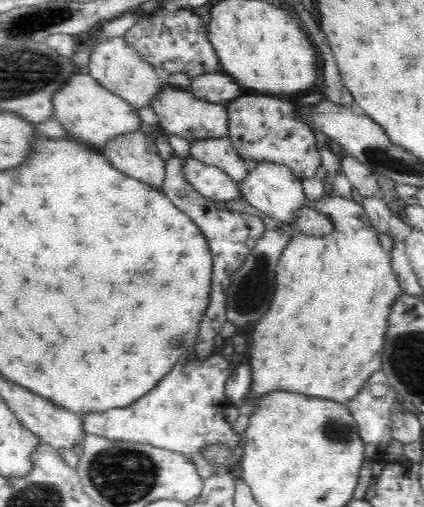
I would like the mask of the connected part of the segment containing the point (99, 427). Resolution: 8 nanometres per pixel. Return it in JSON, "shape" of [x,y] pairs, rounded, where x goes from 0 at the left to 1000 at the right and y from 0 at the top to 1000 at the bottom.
{"shape":[[[502,698],[488,710],[465,710],[465,718],[441,714],[441,718],[417,718],[389,746],[384,753],[370,757],[347,781],[323,789],[318,797],[300,805],[262,805],[248,811],[210,811],[189,821],[189,836],[200,852],[224,856],[257,870],[307,870],[356,878],[370,884],[387,884],[396,890],[432,893],[460,915],[460,927],[469,939],[486,947],[505,929],[505,919],[491,909],[491,899],[476,895],[476,888],[502,874],[524,876],[533,884],[552,890],[568,872],[568,860],[547,846],[542,832],[524,821],[531,799],[540,797],[531,783],[531,757],[542,742],[559,710],[531,708],[521,698]]]}

